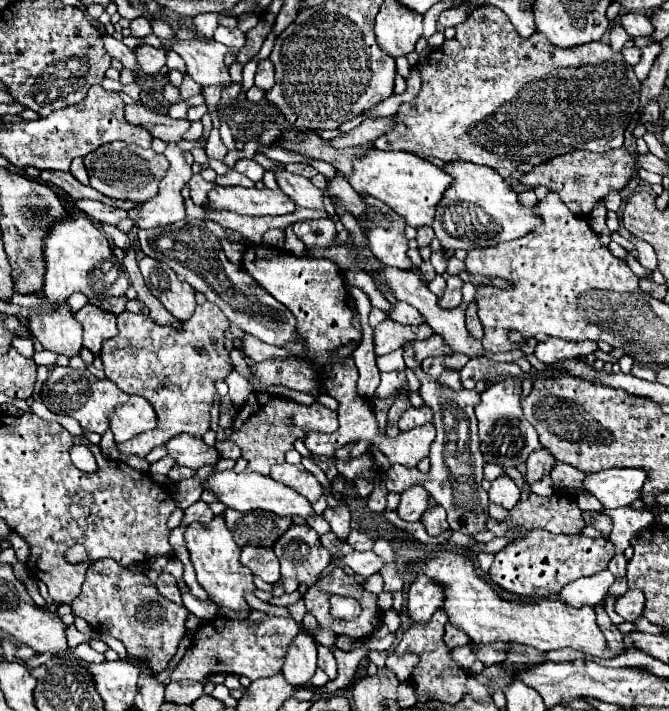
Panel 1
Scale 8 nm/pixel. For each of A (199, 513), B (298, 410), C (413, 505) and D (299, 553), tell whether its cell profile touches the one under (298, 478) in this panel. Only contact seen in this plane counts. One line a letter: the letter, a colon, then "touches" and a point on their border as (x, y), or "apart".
A: apart
B: touches (275, 464)
C: apart
D: apart

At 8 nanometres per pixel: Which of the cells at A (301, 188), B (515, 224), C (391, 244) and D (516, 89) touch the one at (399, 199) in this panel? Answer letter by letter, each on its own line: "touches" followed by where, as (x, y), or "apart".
A: apart
B: touches (444, 193)
C: touches (397, 213)
D: touches (401, 150)

